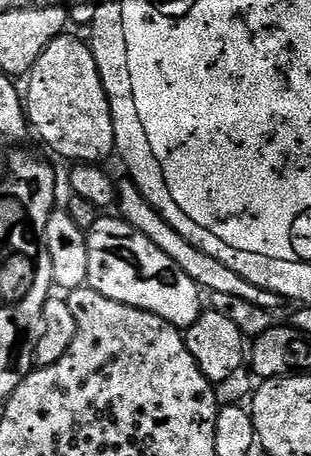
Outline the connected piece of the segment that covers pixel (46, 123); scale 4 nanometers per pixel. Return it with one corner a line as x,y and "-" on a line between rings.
70,33
59,35
37,57
25,87
28,124
63,159
102,164
116,154
111,106
90,46

